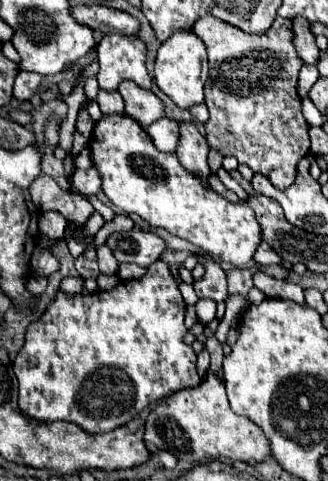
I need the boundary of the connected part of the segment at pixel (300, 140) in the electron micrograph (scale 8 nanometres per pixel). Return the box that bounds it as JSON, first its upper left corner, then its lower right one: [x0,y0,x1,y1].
[191,16,311,188]

